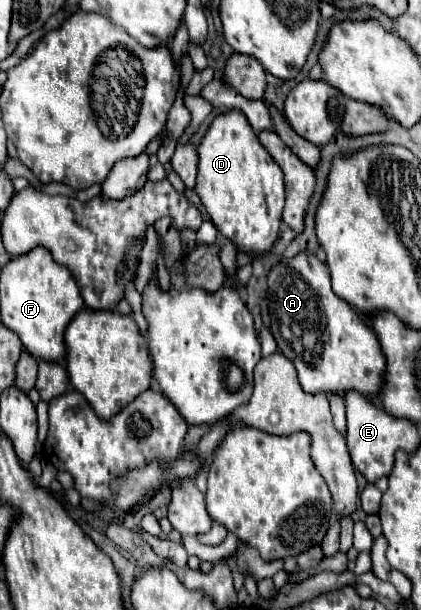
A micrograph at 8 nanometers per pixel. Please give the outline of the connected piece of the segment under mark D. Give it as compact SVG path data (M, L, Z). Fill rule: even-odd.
M239 109L219 113L209 125L199 145L197 187L203 207L215 227L235 239L237 249L247 253L269 251L279 235L281 211L285 203L285 177L269 151L257 143L257 133Z

